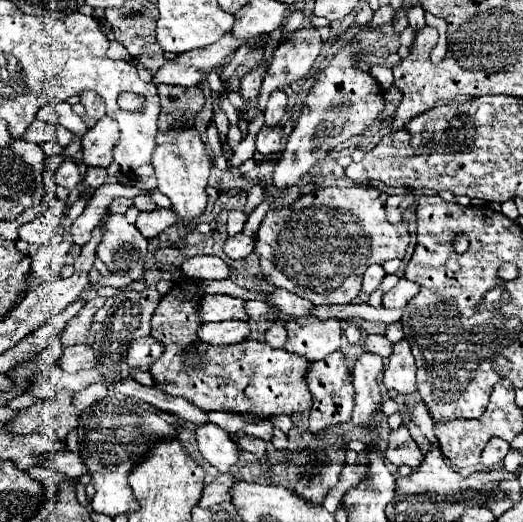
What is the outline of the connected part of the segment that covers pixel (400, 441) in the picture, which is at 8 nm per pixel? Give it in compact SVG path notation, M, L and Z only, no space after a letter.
M401 425L399 429L391 431L389 445L385 449L385 459L389 463L393 463L395 467L399 467L399 465L411 465L411 467L421 465L423 453L417 447L417 443L411 439L411 435L409 435L405 425Z

